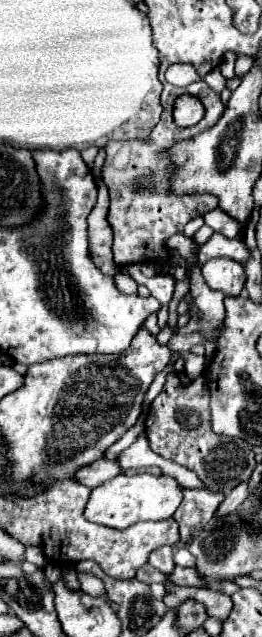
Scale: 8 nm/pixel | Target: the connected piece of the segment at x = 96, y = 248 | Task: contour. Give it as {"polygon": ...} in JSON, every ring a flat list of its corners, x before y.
{"polygon":[[96,180,96,184,98,184,98,202,88,216,88,240,92,254,96,254,96,266,102,272,114,276,118,272,118,266,112,260,112,230,106,222,108,190,102,180]]}

